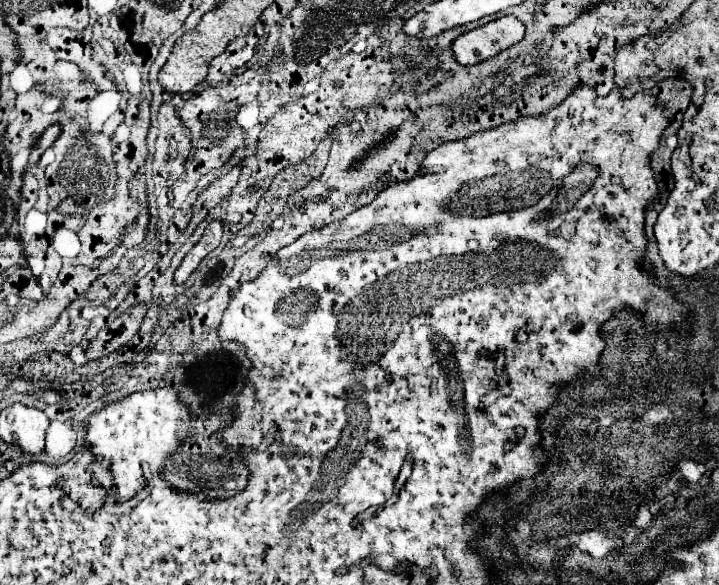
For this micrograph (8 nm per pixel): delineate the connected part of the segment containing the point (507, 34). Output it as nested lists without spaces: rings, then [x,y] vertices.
[[[506,15],[486,23],[484,27],[460,35],[452,45],[452,51],[458,63],[476,65],[520,43],[522,39],[524,39],[524,25],[514,15]]]

